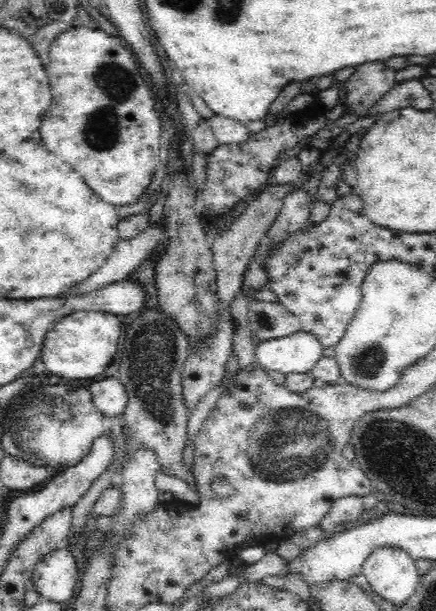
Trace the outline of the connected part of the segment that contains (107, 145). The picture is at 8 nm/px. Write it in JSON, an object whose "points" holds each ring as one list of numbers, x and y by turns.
{"points":[[74,25,54,38,54,43,50,45,50,65,46,71,50,77,52,107,42,119,42,145,46,145,46,149,50,149,50,153,54,153,60,161,78,170,88,188,104,201,114,207,136,203,151,184,160,164,162,125,156,112,152,87,133,52,118,36,93,27]]}

